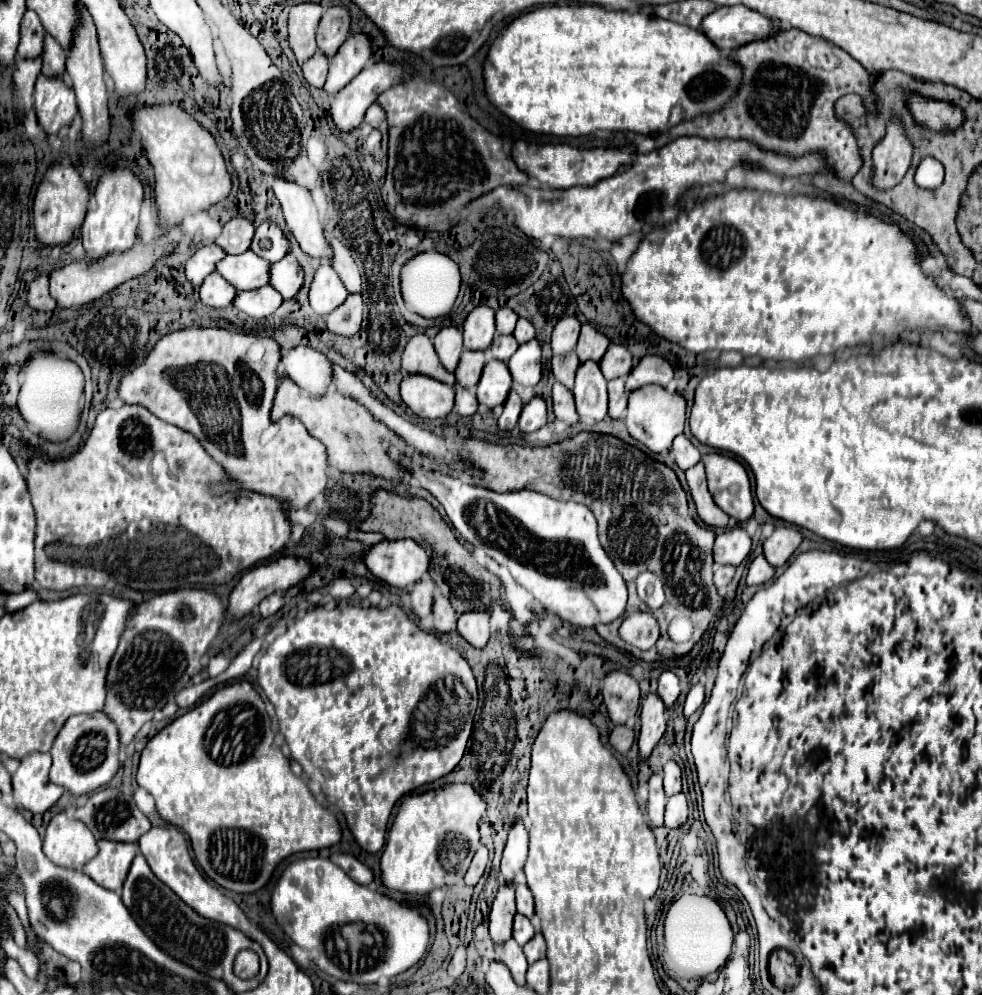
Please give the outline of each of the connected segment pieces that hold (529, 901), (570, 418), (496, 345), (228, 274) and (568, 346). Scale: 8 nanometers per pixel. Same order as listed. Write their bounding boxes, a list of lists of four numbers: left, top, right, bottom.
[[516,880,534,920],[552,384,578,426],[490,334,518,362],[218,250,270,290],[552,318,580,354]]

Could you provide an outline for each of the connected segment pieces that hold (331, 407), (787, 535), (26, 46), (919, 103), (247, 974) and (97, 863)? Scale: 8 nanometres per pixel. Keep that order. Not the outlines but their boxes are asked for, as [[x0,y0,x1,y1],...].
[[270,378,410,480],[764,526,802,568],[18,10,46,58],[908,96,964,130],[234,950,258,978],[82,840,138,890]]

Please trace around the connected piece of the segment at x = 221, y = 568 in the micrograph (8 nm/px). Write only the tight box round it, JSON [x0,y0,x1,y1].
[26,404,292,592]

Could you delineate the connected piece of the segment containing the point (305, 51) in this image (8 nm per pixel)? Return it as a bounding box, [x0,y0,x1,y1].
[288,4,324,66]

